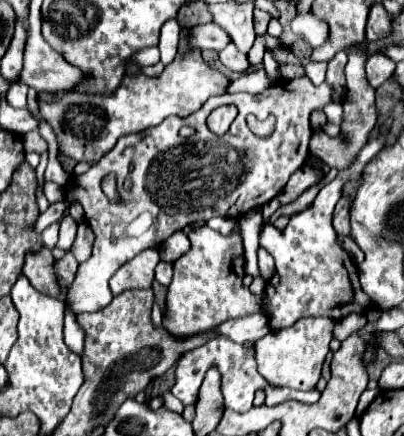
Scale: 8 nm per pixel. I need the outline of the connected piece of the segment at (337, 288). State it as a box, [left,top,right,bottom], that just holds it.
[259,137,385,329]

